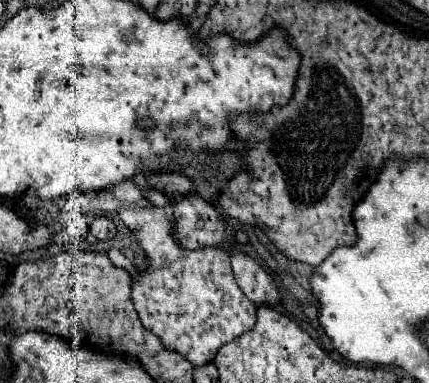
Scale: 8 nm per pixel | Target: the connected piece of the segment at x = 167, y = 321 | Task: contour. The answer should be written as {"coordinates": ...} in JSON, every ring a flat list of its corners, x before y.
{"coordinates":[[119,209,119,217,135,231,151,265,132,284,132,302,145,329,163,339,163,345,181,353,193,365,213,363,221,345,233,341,255,325,257,307,237,287,229,255,207,247,187,251,173,239,169,209]]}

